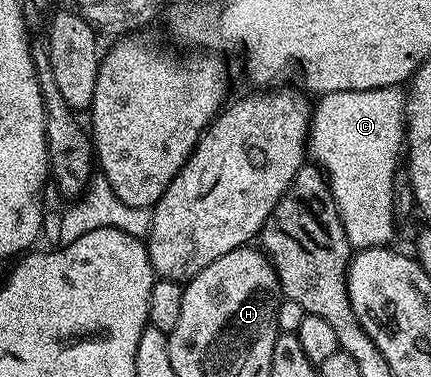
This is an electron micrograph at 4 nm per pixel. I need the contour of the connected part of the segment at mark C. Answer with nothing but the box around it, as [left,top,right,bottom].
[306,87,406,248]

